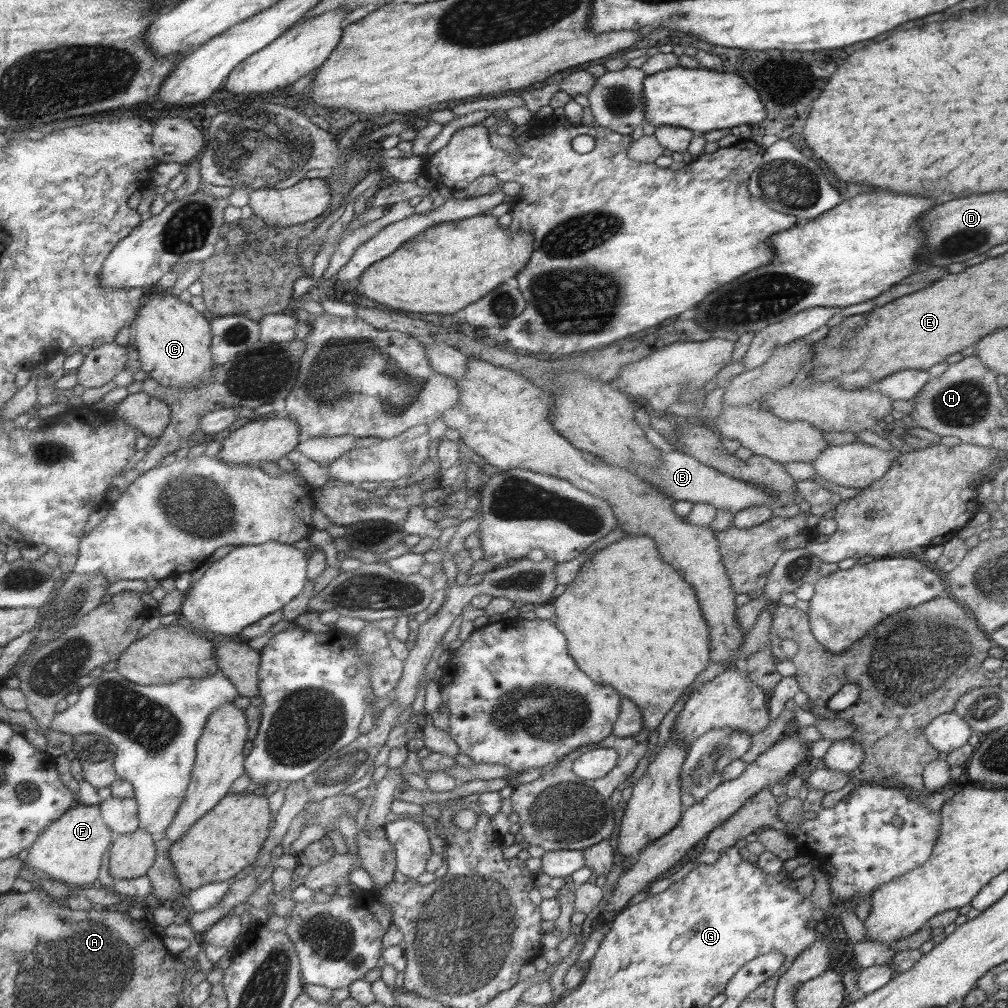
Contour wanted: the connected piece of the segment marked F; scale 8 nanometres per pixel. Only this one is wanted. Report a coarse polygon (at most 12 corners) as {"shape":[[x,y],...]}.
{"shape":[[74,804],[22,864],[65,884],[97,884],[113,833],[98,805]]}

